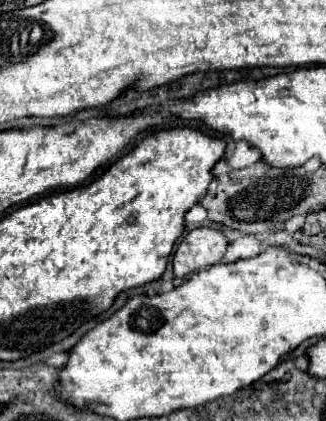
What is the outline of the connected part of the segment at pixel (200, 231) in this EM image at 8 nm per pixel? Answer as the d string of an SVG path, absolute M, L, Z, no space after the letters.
M195 228L179 244L173 270L177 278L187 278L209 266L221 264L227 252L229 240L221 230L215 228Z

